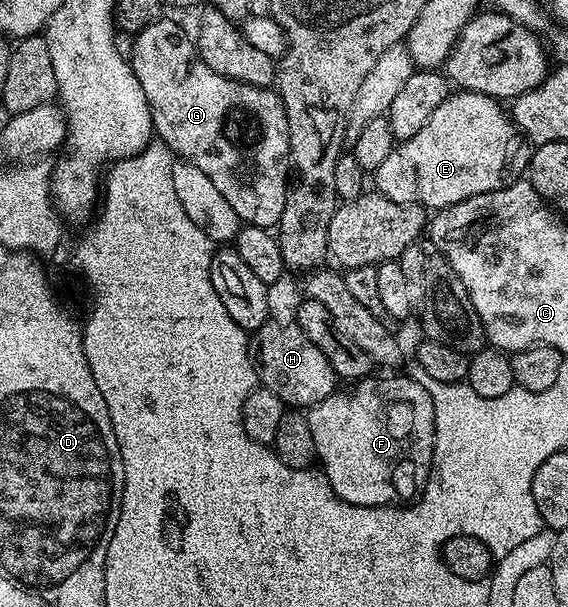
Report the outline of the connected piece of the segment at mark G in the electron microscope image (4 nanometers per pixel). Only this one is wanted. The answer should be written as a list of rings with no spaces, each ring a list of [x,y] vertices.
[[[163,20],[148,24],[140,33],[133,35],[134,47],[128,50],[128,61],[140,88],[144,88],[144,100],[148,100],[150,115],[154,121],[154,134],[181,161],[190,162],[236,208],[243,223],[265,228],[277,227],[284,212],[288,193],[288,163],[290,145],[288,144],[288,116],[284,112],[282,99],[273,89],[249,86],[231,78],[212,72],[208,64],[198,54],[193,37],[190,38],[174,22]]]

